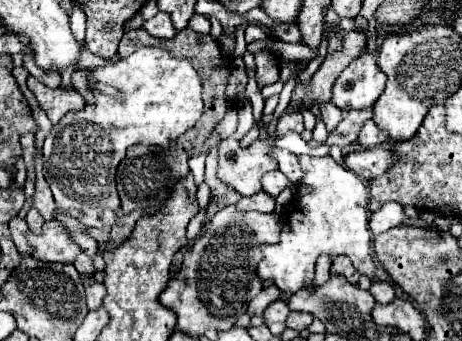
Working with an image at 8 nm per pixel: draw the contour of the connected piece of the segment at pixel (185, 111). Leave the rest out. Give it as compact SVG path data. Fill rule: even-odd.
M140 48L118 64L94 68L94 72L90 72L90 80L114 86L122 92L122 98L92 90L92 104L86 104L86 108L80 112L66 114L44 140L44 176L52 188L56 208L62 214L76 218L84 226L98 226L98 216L102 210L108 208L112 212L120 212L120 198L116 192L114 176L118 164L126 156L126 148L134 144L168 146L170 140L176 140L180 134L194 128L202 116L202 84L190 60L176 58L164 48Z

